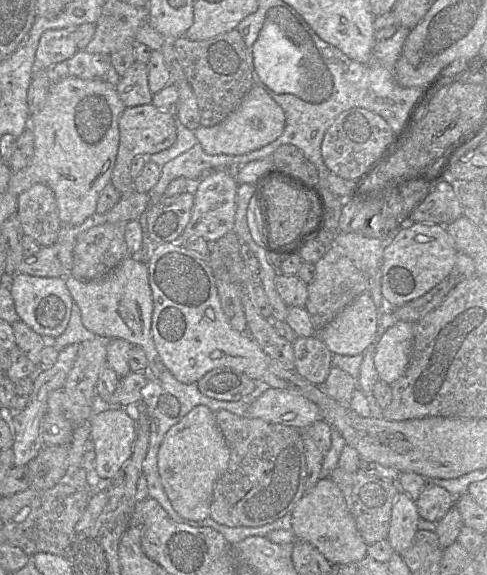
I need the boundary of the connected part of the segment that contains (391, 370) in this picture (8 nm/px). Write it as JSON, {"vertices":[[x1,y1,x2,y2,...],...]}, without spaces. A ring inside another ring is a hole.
{"vertices":[[397,321,381,337,374,353,379,379,393,384,405,372,412,351,414,324]]}

